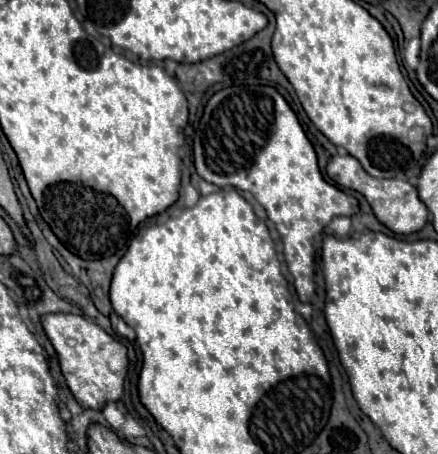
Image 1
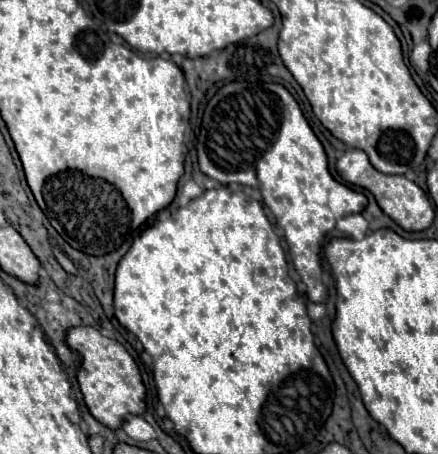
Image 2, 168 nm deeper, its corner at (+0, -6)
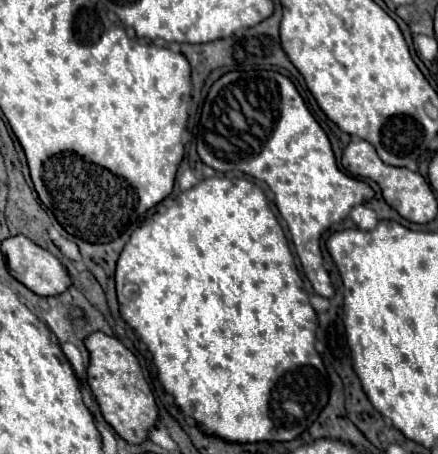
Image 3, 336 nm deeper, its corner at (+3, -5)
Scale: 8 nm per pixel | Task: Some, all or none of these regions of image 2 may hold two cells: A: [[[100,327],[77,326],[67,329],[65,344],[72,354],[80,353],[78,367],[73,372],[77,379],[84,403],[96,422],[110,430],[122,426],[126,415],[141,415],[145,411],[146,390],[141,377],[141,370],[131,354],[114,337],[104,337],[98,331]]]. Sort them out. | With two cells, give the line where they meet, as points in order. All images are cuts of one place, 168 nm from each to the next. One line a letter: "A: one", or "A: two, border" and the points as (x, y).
A: one

